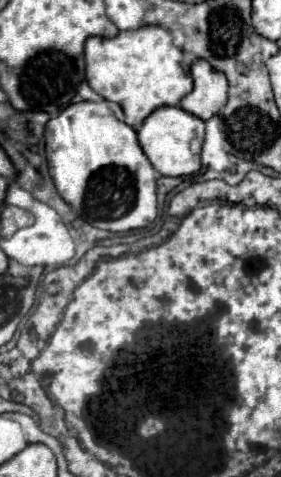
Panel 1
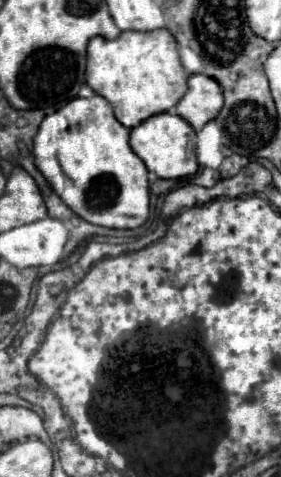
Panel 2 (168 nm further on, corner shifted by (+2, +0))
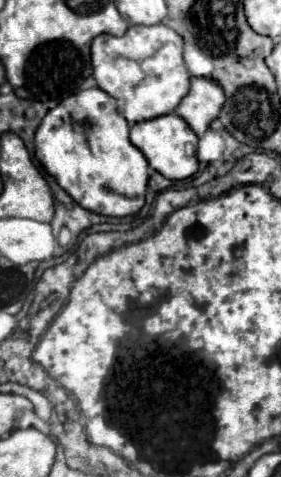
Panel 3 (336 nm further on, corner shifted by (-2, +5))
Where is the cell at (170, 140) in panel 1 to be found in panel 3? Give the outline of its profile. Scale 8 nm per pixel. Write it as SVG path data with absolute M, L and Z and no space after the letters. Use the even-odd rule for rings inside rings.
M164 114L130 128L130 142L146 156L150 166L170 180L184 180L198 170L196 156L186 156L186 144L198 144L198 136L178 114Z

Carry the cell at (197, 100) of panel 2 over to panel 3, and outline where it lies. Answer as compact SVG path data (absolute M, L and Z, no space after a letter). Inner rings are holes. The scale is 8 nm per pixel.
M194 76L190 80L190 92L178 104L176 114L182 116L198 136L202 136L210 122L218 118L222 104L224 104L222 86L212 78Z

